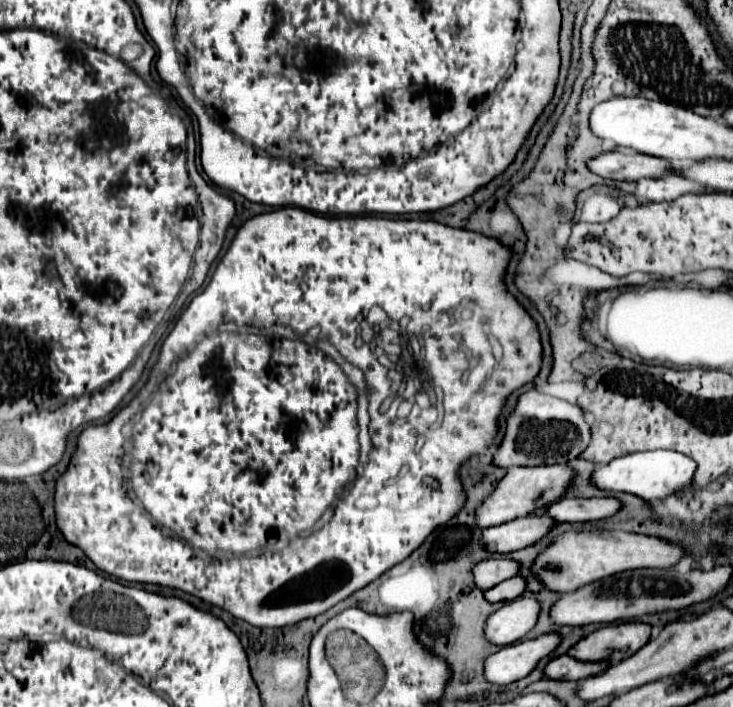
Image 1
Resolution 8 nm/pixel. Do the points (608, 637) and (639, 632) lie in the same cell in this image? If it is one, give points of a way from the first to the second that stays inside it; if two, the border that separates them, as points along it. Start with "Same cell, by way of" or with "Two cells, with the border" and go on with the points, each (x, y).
Same cell, by way of (624, 639)

